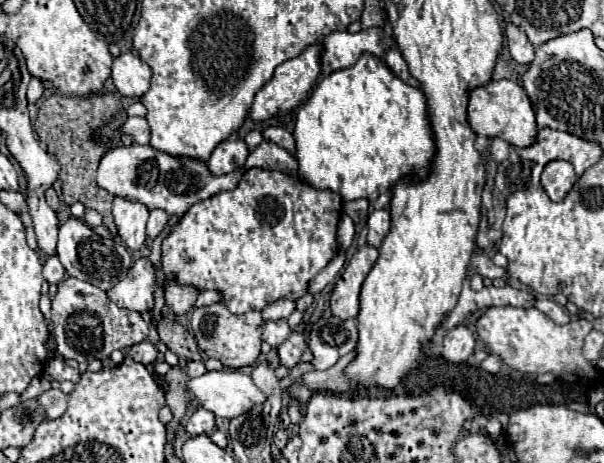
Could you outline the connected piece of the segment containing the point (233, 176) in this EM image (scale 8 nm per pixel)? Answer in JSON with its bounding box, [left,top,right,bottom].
[97,146,245,218]

